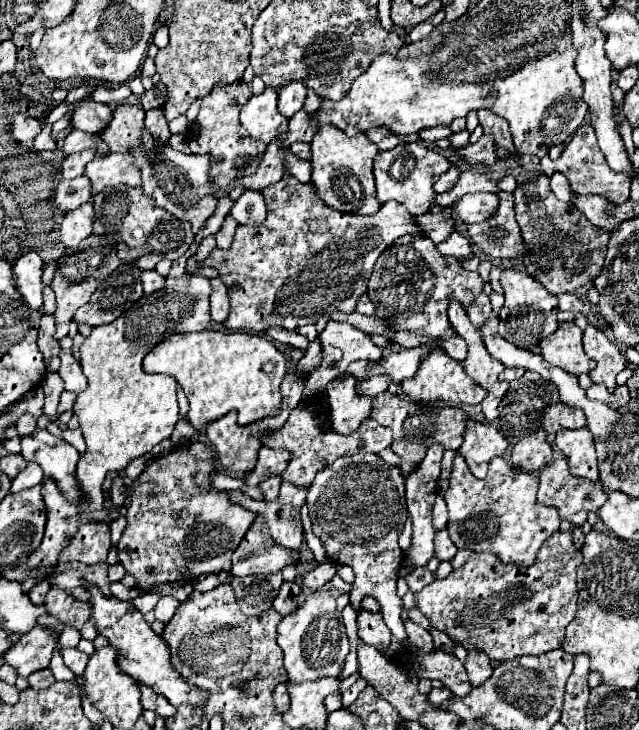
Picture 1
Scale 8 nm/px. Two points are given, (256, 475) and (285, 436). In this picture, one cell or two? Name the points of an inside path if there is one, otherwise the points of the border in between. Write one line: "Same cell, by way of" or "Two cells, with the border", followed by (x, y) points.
Two cells, with the border (262, 446), (272, 448), (273, 450), (286, 450), (287, 452), (291, 453), (289, 465), (287, 466), (287, 468), (285, 468), (285, 471), (280, 476)

